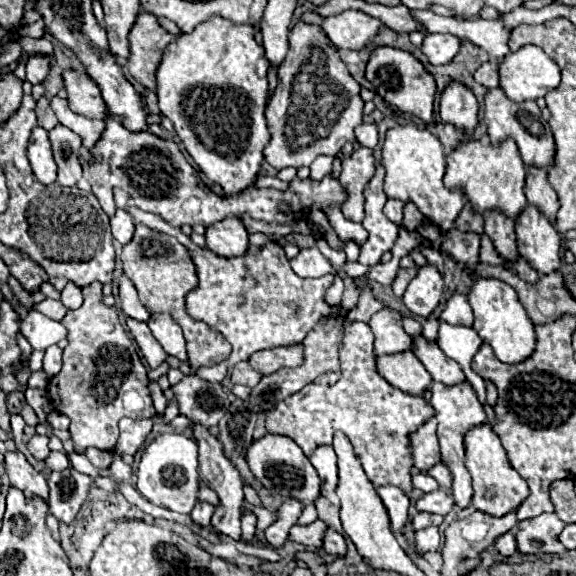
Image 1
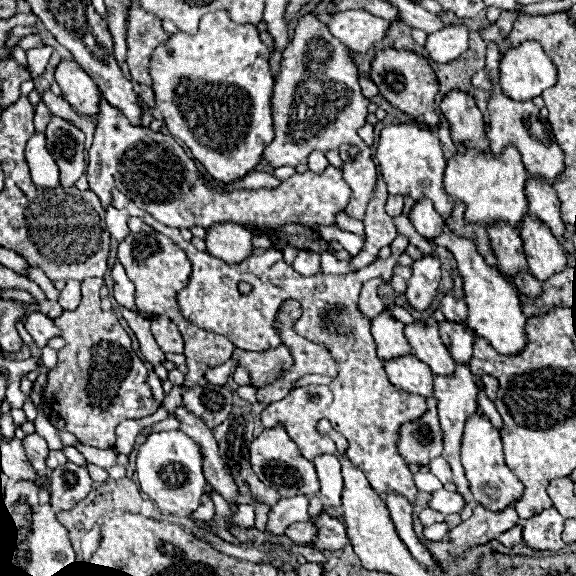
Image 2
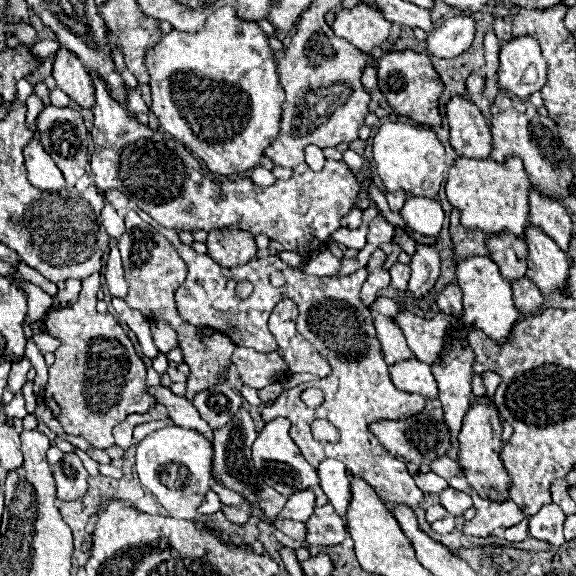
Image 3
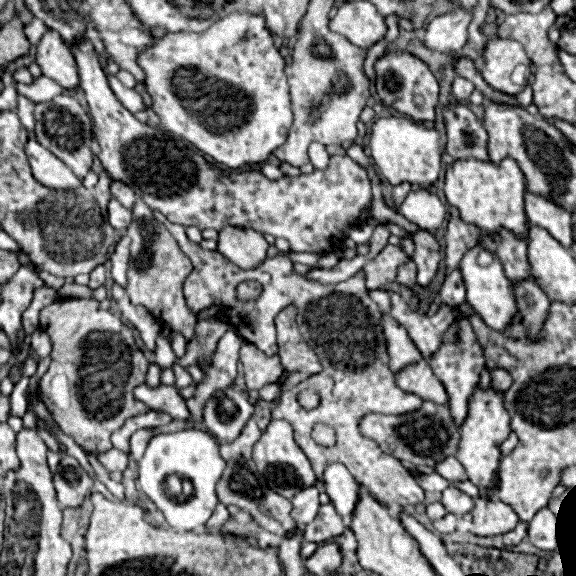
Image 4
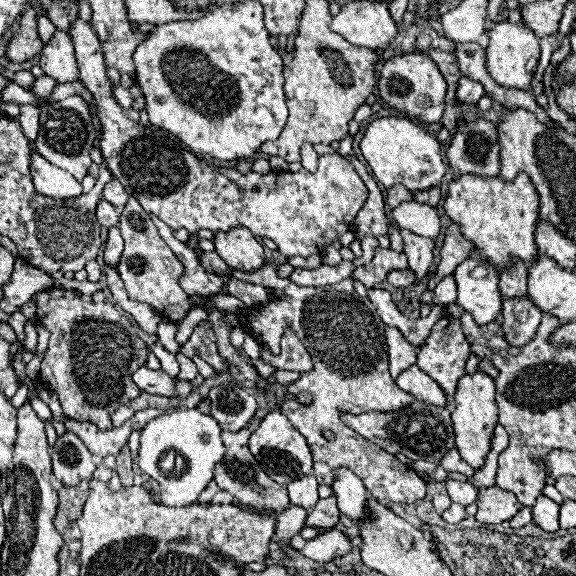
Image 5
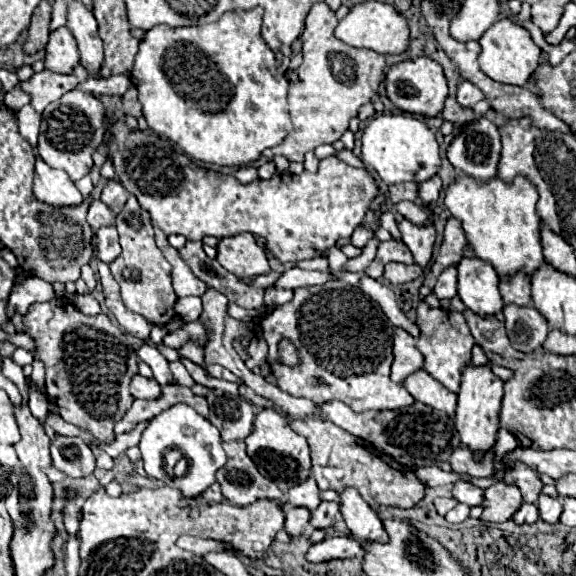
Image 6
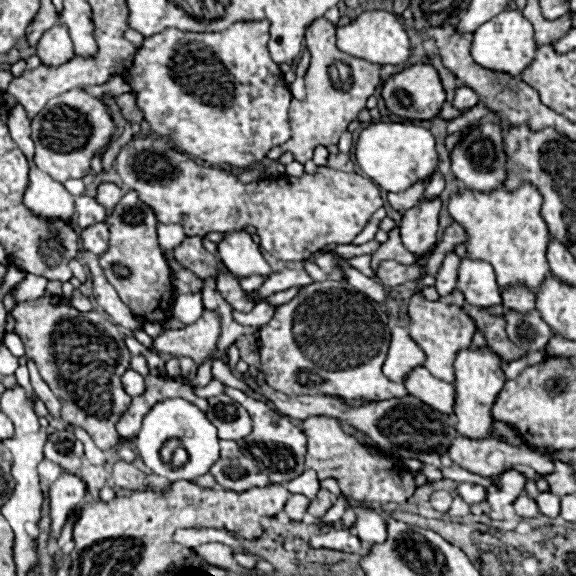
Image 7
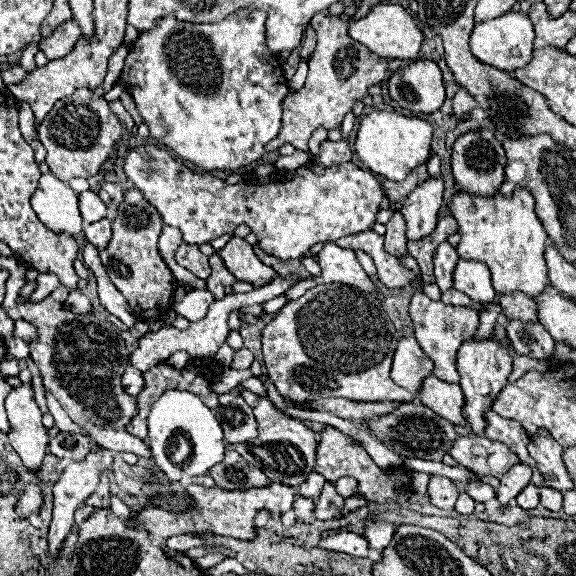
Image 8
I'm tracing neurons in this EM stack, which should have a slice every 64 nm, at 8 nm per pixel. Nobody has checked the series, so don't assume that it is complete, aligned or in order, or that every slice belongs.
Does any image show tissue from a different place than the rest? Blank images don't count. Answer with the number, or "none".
none

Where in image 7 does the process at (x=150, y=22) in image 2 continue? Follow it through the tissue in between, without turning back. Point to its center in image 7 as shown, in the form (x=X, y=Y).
(x=36, y=88)

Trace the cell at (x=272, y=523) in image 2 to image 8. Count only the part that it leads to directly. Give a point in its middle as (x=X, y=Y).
(x=312, y=489)

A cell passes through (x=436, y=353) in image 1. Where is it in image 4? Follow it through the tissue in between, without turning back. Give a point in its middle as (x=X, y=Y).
(x=426, y=332)

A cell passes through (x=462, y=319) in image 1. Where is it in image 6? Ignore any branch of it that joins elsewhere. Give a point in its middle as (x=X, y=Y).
(x=446, y=288)

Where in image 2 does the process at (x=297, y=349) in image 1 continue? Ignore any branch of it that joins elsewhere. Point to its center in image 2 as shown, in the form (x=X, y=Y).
(x=265, y=368)

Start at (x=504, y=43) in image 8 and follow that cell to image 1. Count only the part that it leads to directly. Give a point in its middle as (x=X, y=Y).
(x=525, y=75)

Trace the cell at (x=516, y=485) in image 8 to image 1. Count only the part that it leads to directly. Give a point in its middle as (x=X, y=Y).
(x=465, y=540)

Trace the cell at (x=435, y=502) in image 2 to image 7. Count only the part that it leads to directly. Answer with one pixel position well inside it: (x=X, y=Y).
(x=473, y=495)

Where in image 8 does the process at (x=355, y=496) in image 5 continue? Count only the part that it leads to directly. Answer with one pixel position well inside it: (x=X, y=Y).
(x=380, y=535)

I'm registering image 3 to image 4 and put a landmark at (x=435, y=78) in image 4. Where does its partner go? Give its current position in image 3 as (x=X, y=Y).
(x=444, y=78)

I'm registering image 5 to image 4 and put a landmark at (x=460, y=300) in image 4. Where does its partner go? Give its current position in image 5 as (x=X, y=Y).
(x=451, y=306)

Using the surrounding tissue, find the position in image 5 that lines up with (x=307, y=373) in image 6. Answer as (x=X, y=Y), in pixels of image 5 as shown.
(x=311, y=373)

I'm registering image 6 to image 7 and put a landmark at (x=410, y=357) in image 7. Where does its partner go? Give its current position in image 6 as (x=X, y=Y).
(x=415, y=363)

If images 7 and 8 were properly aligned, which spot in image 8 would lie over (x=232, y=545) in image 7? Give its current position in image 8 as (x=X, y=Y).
(x=235, y=555)

